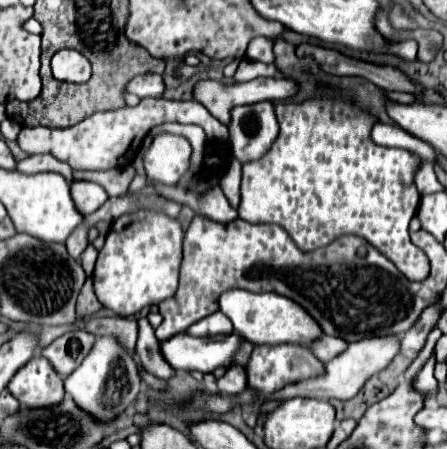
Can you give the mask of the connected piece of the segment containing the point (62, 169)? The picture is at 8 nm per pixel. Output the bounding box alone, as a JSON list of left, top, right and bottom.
[17,154,73,184]

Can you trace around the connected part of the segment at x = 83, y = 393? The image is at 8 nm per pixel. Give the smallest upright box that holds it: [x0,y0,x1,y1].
[65,336,141,422]

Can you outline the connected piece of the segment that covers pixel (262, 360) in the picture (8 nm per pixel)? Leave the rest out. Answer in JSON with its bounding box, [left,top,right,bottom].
[247,344,323,396]

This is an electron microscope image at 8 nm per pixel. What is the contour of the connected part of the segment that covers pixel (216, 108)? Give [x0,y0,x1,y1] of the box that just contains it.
[195,78,299,126]

